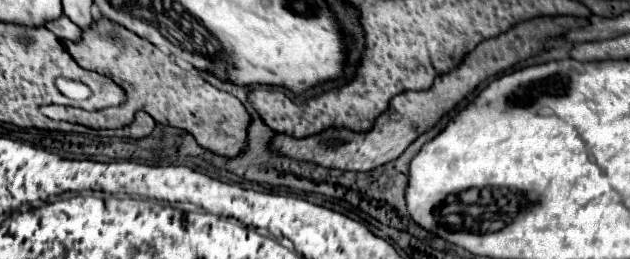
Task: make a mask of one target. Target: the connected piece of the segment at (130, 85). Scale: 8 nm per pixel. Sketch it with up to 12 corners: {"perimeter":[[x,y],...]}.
{"perimeter":[[104,17],[64,41],[126,103],[46,117],[120,129],[144,111],[236,157],[252,119],[234,95]]}

